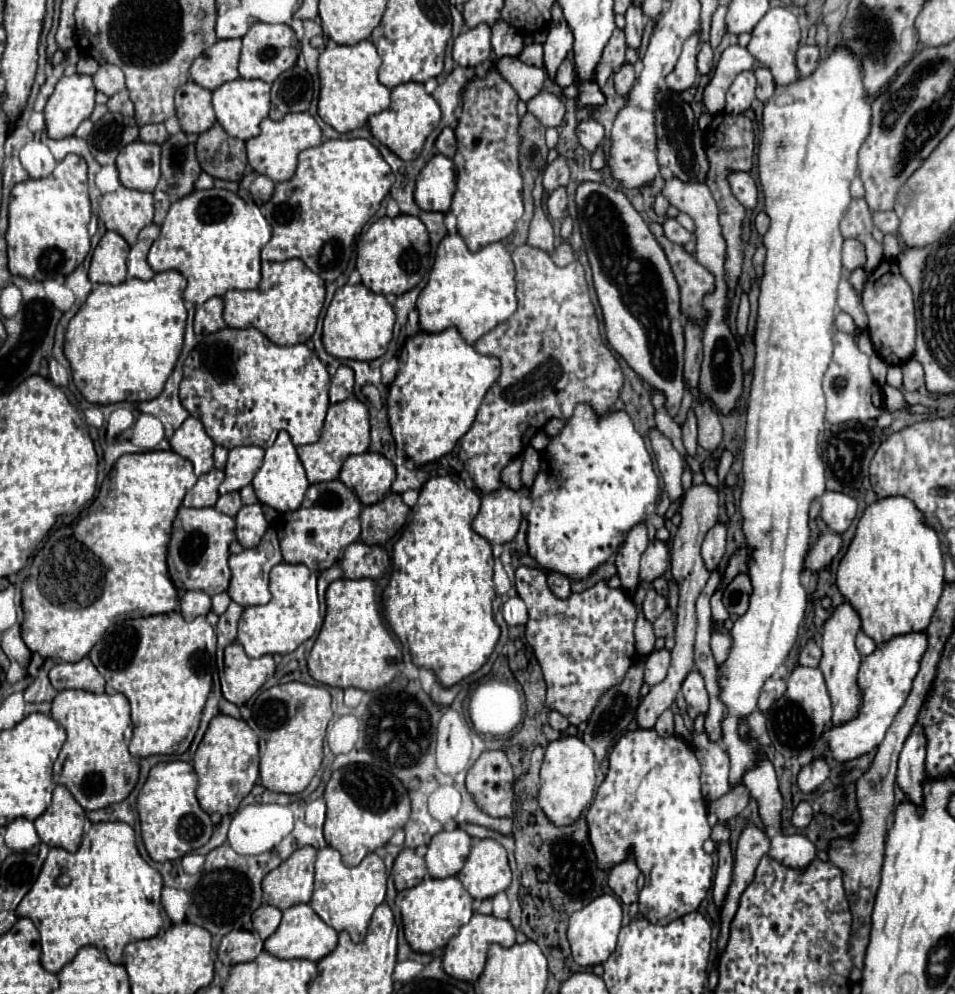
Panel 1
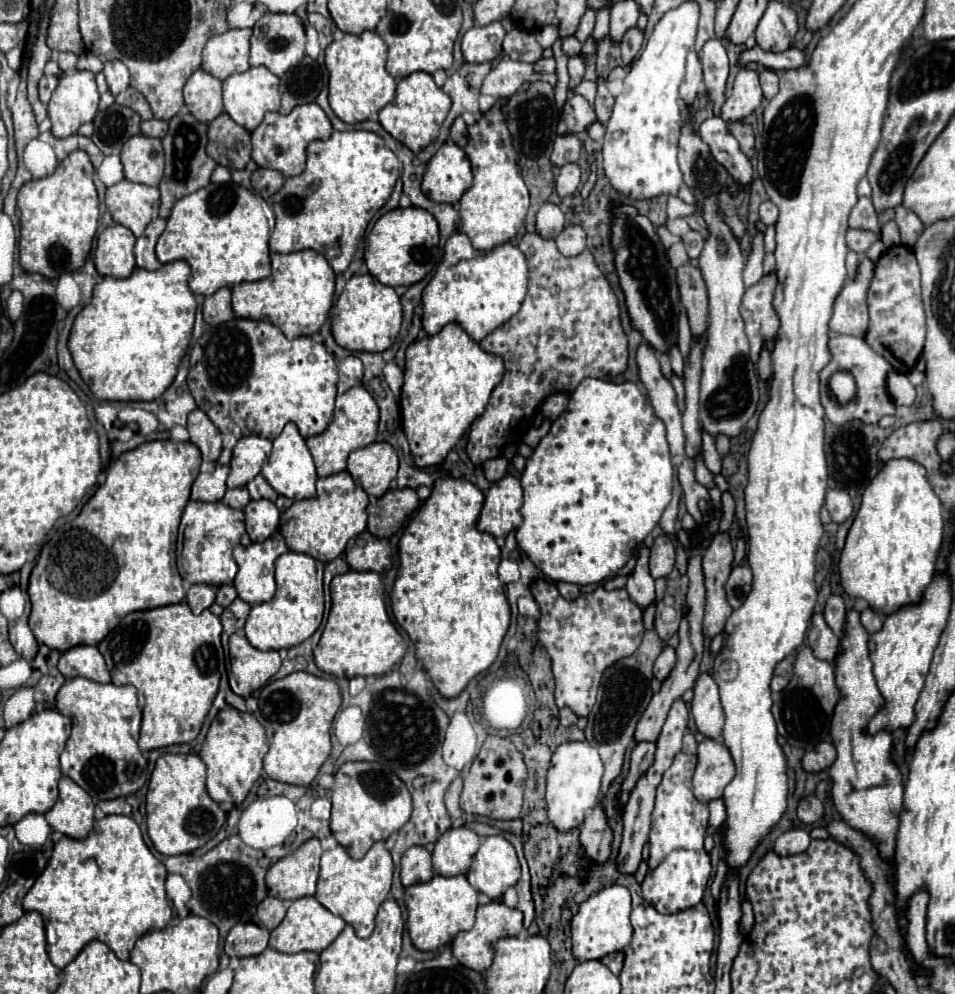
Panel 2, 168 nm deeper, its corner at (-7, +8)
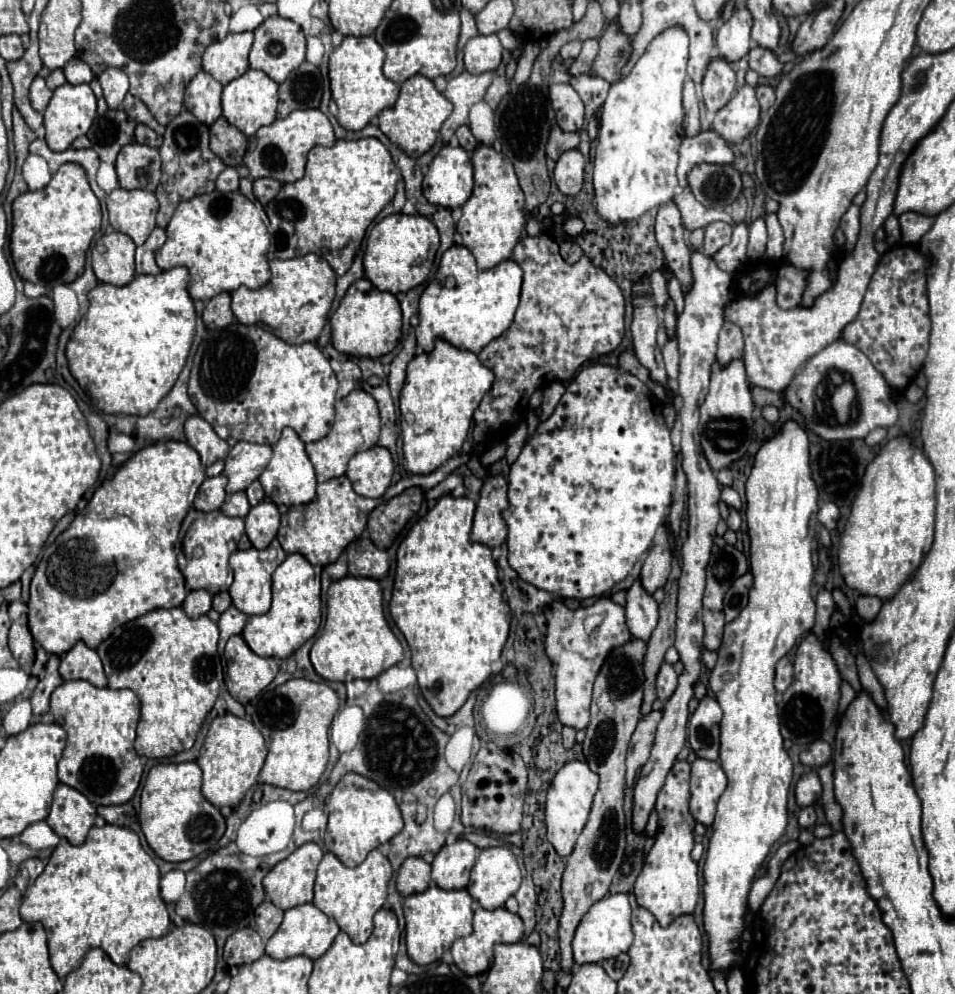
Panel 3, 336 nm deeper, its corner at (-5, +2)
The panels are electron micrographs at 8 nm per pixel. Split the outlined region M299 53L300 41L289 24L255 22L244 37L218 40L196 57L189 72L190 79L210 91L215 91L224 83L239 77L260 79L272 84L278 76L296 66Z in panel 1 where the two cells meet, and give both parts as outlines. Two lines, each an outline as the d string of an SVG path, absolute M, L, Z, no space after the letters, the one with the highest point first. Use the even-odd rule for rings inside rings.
M255 22L246 35L241 38L242 48L239 57L239 77L260 79L272 84L285 71L296 66L300 53L300 41L289 24L268 24Z
M241 38L216 41L194 59L189 72L190 79L210 91L215 91L228 81L239 79L241 48Z

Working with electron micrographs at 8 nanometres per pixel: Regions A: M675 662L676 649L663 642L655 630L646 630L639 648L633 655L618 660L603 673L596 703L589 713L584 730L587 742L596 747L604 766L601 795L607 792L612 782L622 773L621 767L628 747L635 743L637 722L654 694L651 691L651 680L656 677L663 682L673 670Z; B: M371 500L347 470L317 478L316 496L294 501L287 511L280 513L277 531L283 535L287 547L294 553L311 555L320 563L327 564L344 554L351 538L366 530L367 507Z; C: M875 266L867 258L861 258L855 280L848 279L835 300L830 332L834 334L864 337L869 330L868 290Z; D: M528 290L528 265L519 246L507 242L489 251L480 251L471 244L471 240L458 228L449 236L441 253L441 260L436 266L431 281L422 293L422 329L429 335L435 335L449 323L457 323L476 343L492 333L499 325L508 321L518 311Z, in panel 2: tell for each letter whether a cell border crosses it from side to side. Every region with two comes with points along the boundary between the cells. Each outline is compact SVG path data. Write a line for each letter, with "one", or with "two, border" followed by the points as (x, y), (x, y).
A: two, border (665, 643), (652, 664), (654, 676)
B: one
C: one
D: one

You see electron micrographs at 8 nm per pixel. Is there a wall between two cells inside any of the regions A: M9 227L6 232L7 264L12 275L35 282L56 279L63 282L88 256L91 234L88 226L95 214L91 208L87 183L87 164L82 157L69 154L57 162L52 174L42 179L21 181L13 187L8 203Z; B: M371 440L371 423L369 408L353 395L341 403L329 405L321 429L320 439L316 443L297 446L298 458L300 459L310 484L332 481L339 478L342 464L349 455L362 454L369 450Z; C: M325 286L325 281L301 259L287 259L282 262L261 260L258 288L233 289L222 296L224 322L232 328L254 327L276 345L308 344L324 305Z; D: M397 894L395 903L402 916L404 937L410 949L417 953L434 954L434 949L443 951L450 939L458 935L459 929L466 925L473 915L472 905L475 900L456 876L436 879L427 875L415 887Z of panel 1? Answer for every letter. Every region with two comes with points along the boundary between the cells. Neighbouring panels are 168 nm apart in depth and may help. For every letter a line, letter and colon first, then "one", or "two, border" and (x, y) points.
A: one
B: one
C: one
D: one

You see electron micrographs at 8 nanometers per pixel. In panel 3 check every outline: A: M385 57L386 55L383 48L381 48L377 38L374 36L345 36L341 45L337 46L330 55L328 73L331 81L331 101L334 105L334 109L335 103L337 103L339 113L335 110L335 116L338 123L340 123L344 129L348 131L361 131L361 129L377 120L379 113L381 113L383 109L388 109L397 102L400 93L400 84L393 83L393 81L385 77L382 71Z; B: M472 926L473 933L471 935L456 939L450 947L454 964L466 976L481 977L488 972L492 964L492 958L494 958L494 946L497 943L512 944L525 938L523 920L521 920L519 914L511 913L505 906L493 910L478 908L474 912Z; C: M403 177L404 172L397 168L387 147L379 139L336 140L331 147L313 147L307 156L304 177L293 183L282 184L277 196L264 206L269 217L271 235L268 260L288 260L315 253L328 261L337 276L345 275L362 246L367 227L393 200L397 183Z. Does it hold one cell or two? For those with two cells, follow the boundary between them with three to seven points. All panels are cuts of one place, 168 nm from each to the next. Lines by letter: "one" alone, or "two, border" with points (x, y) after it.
A: one
B: one
C: one

